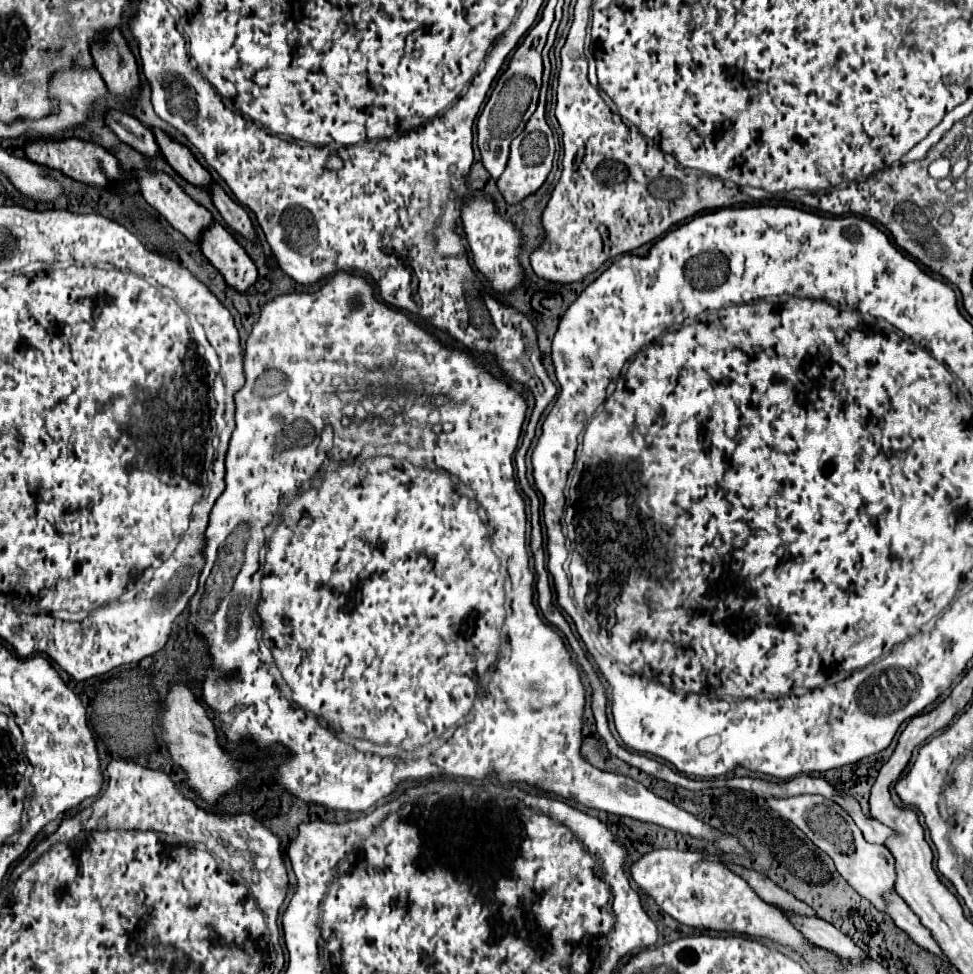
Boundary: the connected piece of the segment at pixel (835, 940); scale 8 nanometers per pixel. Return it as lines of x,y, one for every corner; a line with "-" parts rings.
788,916
792,920
792,924
804,934
808,936
808,940
820,948
832,950
836,954
840,954
842,958
862,958
866,956
846,934
842,934
838,928
834,928
832,924
828,924
822,918
812,918
812,920
800,920
800,916

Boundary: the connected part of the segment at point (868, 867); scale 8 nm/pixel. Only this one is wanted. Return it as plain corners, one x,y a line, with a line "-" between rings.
800,794
790,798
768,798
768,806
782,818
798,826
820,850
824,850
836,864
840,876
866,900
870,900
880,912
884,912
884,894
894,888
894,858
882,844
870,844
864,840
860,828
836,802
820,794

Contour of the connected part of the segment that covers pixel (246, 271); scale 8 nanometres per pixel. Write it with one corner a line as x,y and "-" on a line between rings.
214,220
202,232
198,246
202,254
222,272
222,276
232,288
236,288
238,292
246,292
254,286
258,278
254,262
220,222

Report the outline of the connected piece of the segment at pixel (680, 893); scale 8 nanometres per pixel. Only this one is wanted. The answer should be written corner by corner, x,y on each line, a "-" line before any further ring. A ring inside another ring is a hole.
652,850
630,866
632,880
648,892
656,904
674,920
686,926
704,926
712,930
736,930
742,934
766,936
790,948
808,946
810,942
792,928
790,920
778,912
778,908
766,904
756,896
746,880
730,872
720,862
708,862
700,852
682,850

